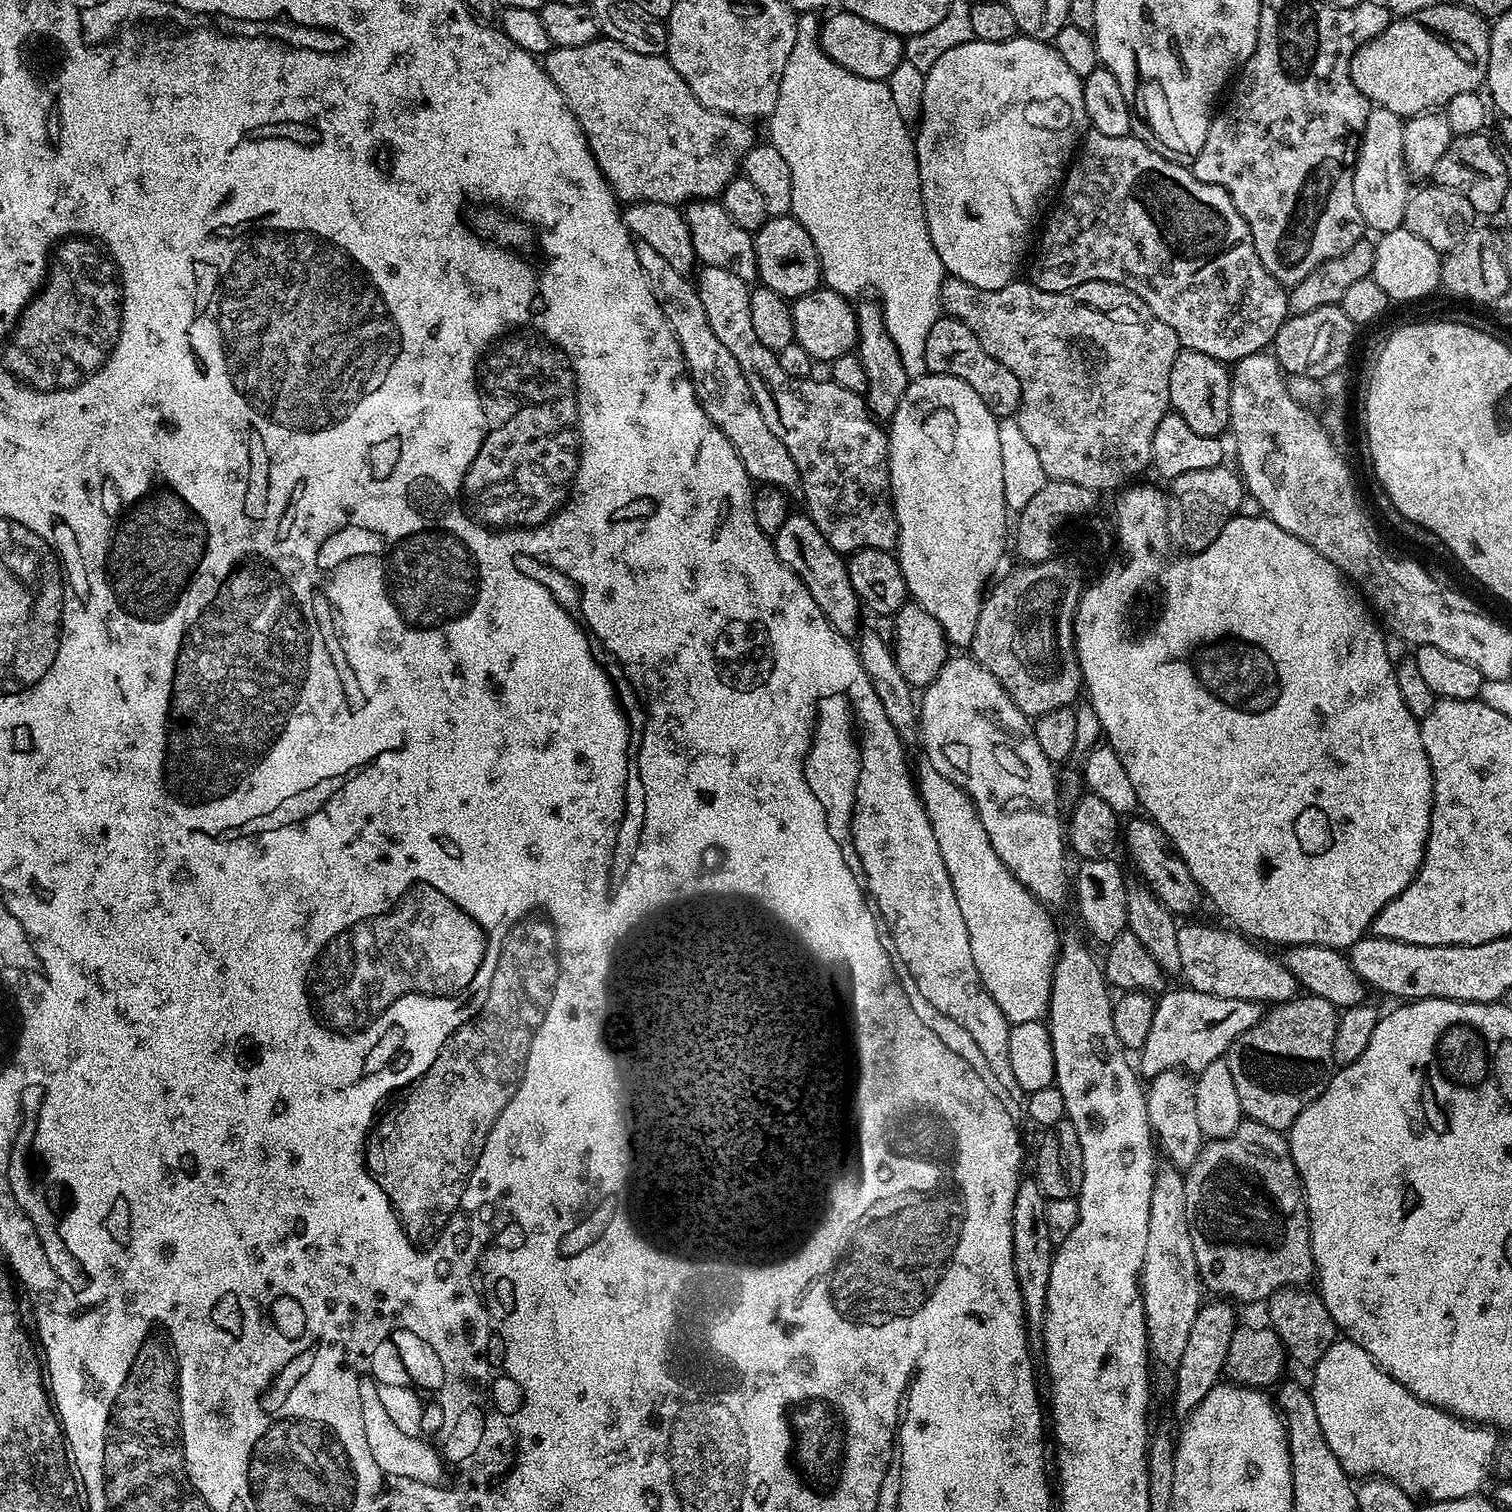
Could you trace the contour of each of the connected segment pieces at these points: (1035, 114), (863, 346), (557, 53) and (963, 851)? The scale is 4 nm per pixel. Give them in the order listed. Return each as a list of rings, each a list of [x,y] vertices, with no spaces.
[[[1023,34],[1006,42],[982,42],[968,38],[965,44],[956,44],[953,48],[946,49],[933,62],[932,69],[930,67],[927,69],[924,78],[924,111],[920,113],[914,139],[926,222],[930,238],[934,242],[934,250],[938,250],[938,258],[942,258],[948,276],[956,276],[962,282],[970,282],[970,286],[982,290],[998,290],[1017,279],[1016,271],[1024,260],[1024,251],[1032,240],[1032,231],[1035,230],[1036,219],[1040,216],[1040,203],[1052,191],[1052,195],[1057,191],[1088,127],[1084,81],[1081,76],[1074,74],[1074,70],[1070,70],[1070,66],[1066,66],[1066,62],[1062,62],[1062,58],[1051,43],[1032,40]]]
[[[861,299],[855,305],[856,310],[856,346],[855,354],[866,370],[868,390],[866,403],[868,411],[877,421],[891,421],[894,410],[898,410],[898,402],[902,402],[902,394],[908,389],[910,377],[906,374],[906,366],[902,366],[902,358],[898,346],[894,346],[894,338],[886,330],[884,312],[875,299]]]
[[[597,38],[586,46],[553,47],[552,51],[543,57],[542,63],[544,73],[554,82],[554,86],[558,86],[562,98],[568,103],[568,109],[575,114],[576,121],[582,126],[584,137],[587,138],[592,151],[592,157],[598,162],[602,174],[608,180],[608,185],[616,194],[617,201],[628,204],[674,204],[680,206],[693,200],[711,200],[719,197],[723,193],[724,187],[737,175],[738,165],[743,161],[745,154],[754,147],[753,125],[745,122],[741,117],[728,116],[725,112],[715,112],[713,108],[702,106],[698,102],[698,98],[694,98],[690,86],[686,86],[686,82],[678,74],[678,70],[674,70],[674,66],[664,56],[638,54],[613,40]]]
[[[927,762],[921,764],[921,776],[918,776],[920,800],[924,804],[930,826],[934,830],[934,838],[938,838],[938,850],[942,854],[942,862],[946,862],[946,874],[950,874],[950,882],[954,886],[954,898],[958,898],[958,910],[962,910],[962,918],[966,922],[966,930],[970,934],[970,954],[974,954],[974,966],[978,970],[982,986],[988,991],[990,998],[994,998],[998,1010],[1002,1010],[1002,1014],[1007,1018],[1009,1025],[1014,1025],[1018,1022],[1044,1020],[1048,1014],[1048,999],[1052,993],[1052,971],[1056,965],[1056,957],[1062,943],[1062,936],[1056,933],[1056,924],[1052,921],[1051,914],[1048,913],[1051,911],[1033,896],[1029,888],[1022,886],[1022,882],[1018,882],[1018,878],[1014,878],[1011,870],[1004,865],[1002,858],[998,858],[998,854],[994,850],[994,846],[990,846],[990,838],[978,818],[974,801],[957,784],[950,782],[950,778],[938,774],[938,770],[934,770],[932,764]]]

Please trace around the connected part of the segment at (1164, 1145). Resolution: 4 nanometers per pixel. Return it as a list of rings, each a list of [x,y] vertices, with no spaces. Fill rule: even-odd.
[[[1171,1068],[1162,1074],[1151,1077],[1146,1088],[1148,1098],[1148,1121],[1152,1127],[1155,1143],[1164,1151],[1164,1156],[1173,1168],[1187,1170],[1194,1158],[1200,1153],[1202,1137],[1198,1126],[1198,1113],[1194,1094],[1195,1079],[1189,1073]]]

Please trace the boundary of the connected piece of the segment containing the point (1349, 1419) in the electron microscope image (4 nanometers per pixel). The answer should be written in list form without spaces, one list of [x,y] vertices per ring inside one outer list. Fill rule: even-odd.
[[[1337,1338],[1330,1346],[1330,1350],[1326,1350],[1326,1354],[1322,1354],[1322,1358],[1314,1365],[1311,1372],[1310,1391],[1314,1402],[1314,1411],[1318,1413],[1318,1422],[1322,1426],[1322,1434],[1326,1434],[1326,1442],[1330,1442],[1330,1450],[1334,1450],[1334,1458],[1338,1458],[1338,1462],[1344,1467],[1344,1471],[1348,1473],[1349,1477],[1383,1478],[1397,1484],[1404,1493],[1417,1501],[1427,1502],[1429,1500],[1453,1500],[1467,1496],[1471,1489],[1468,1487],[1475,1482],[1476,1471],[1479,1468],[1484,1472],[1491,1473],[1493,1471],[1494,1461],[1498,1456],[1498,1436],[1491,1427],[1481,1427],[1479,1424],[1461,1420],[1451,1412],[1443,1412],[1441,1408],[1435,1408],[1433,1404],[1422,1402],[1414,1394],[1410,1394],[1410,1390],[1406,1390],[1406,1386],[1398,1383],[1390,1373],[1383,1372],[1380,1365],[1374,1362],[1374,1358],[1370,1358],[1370,1354],[1366,1354],[1366,1350],[1362,1350],[1362,1346],[1358,1346],[1353,1340]]]

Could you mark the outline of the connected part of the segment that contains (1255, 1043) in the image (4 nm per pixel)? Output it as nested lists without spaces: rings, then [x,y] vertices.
[[[1300,994],[1268,1009],[1261,1015],[1260,1021],[1246,1034],[1239,1036],[1228,1048],[1226,1059],[1230,1066],[1230,1075],[1234,1078],[1234,1087],[1238,1090],[1238,1102],[1241,1113],[1262,1126],[1270,1126],[1276,1132],[1287,1133],[1292,1124],[1326,1090],[1330,1073],[1333,1071],[1332,1047],[1334,1030],[1338,1019],[1338,1009],[1326,998],[1311,994]]]

